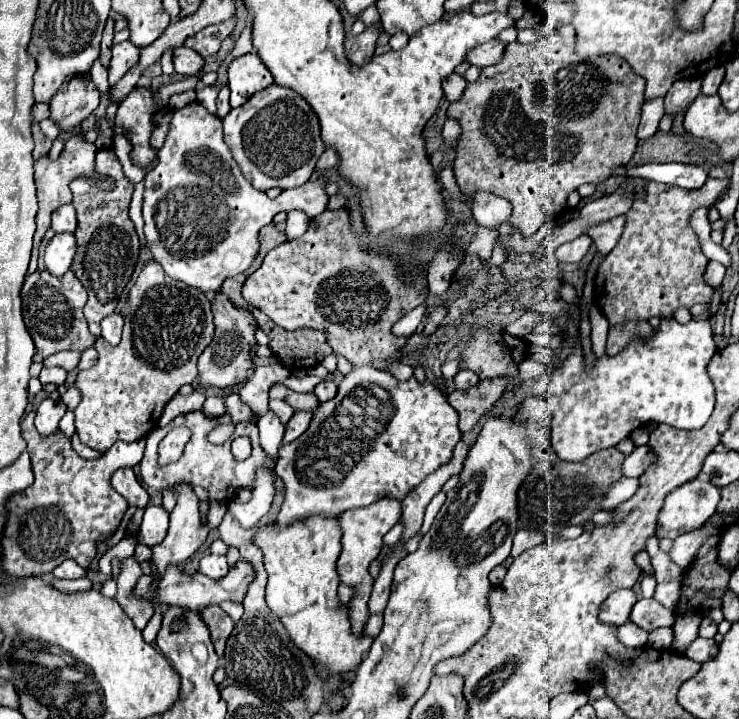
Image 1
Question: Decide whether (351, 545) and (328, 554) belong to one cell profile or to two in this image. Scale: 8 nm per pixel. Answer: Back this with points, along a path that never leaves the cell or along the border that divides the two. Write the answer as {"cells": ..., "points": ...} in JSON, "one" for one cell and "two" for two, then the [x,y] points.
{"cells":"two","points":[[338,517],[338,520],[340,521],[340,526],[342,527],[342,551],[337,561],[337,571],[341,583]]}

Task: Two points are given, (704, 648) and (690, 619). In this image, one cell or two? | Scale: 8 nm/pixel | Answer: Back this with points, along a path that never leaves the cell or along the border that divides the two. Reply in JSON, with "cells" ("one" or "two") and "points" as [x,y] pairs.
{"cells":"two","points":[[685,655],[686,650],[692,645],[692,642],[699,637],[699,635]]}

